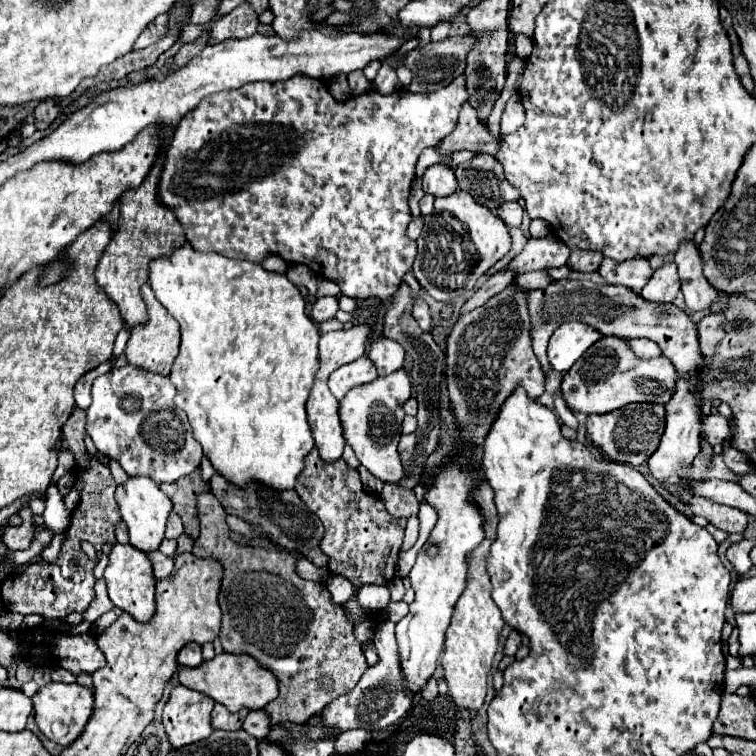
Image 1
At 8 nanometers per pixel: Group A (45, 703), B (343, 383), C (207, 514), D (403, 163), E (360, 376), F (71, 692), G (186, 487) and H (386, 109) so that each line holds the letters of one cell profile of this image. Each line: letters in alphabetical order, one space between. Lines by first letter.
A F
B E
C
D H
G

